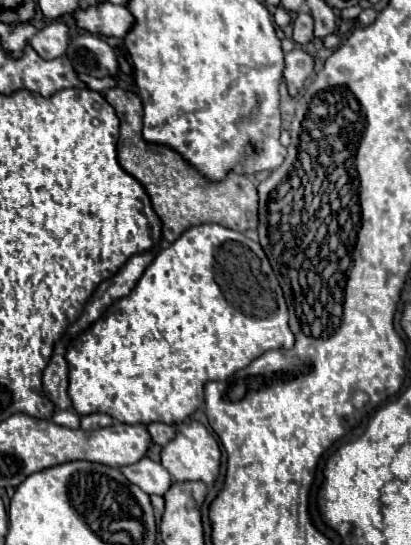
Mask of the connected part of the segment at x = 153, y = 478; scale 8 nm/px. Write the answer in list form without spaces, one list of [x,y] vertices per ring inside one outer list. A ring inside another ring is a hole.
[[[144,457],[128,467],[120,467],[120,471],[148,495],[166,495],[172,485],[170,473],[150,457]]]

